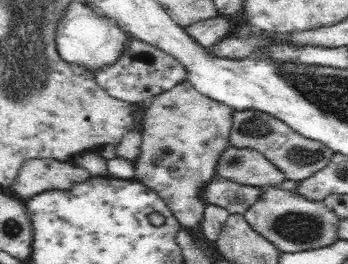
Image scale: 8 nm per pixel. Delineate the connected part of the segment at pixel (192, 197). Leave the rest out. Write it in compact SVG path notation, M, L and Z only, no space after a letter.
M185 78L152 100L143 117L141 154L134 164L135 180L155 191L174 213L183 227L197 228L205 204L198 199L198 190L214 177L217 157L230 145L234 112L224 104L195 90Z

